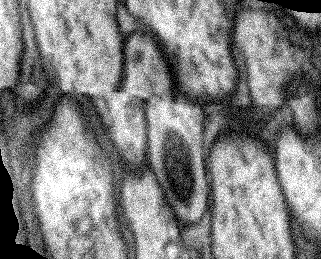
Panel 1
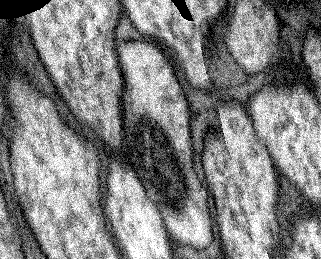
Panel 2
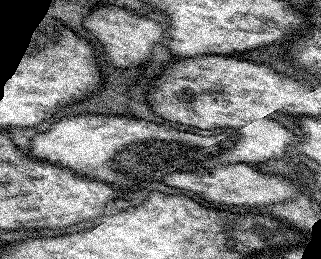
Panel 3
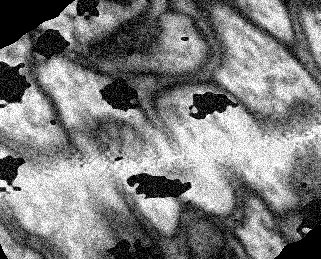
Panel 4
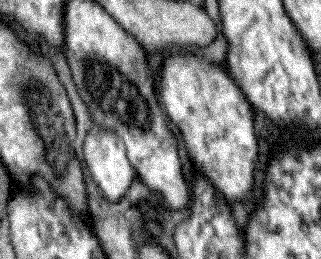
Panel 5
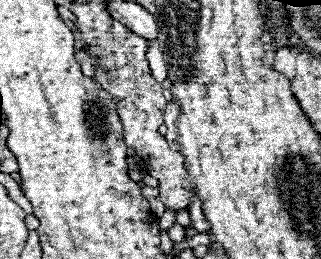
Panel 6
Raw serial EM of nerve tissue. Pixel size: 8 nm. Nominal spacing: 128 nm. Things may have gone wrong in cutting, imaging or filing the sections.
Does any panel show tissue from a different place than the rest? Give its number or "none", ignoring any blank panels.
6

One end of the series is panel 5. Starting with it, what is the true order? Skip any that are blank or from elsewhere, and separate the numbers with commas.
5, 4, 3, 2, 1

